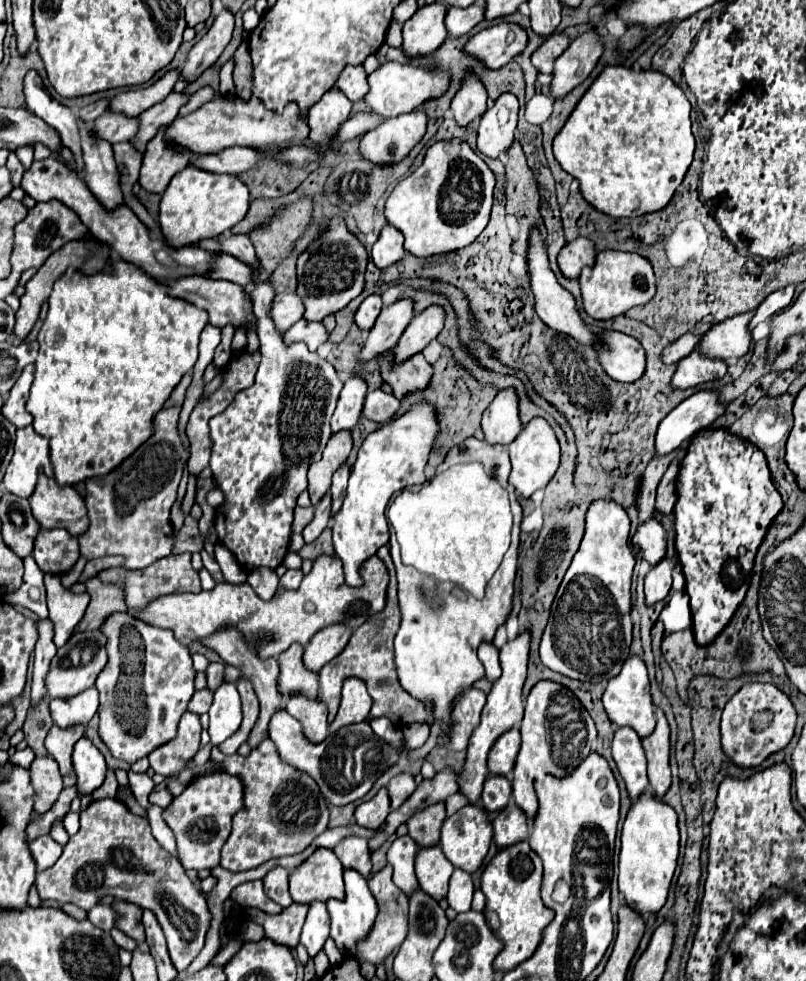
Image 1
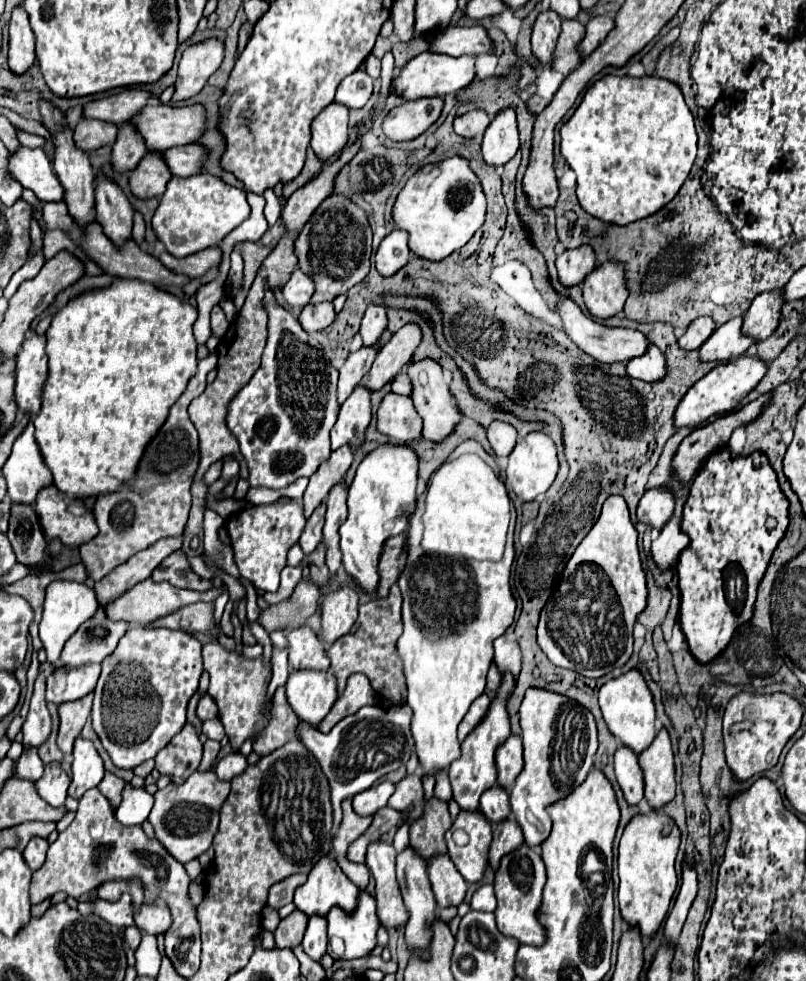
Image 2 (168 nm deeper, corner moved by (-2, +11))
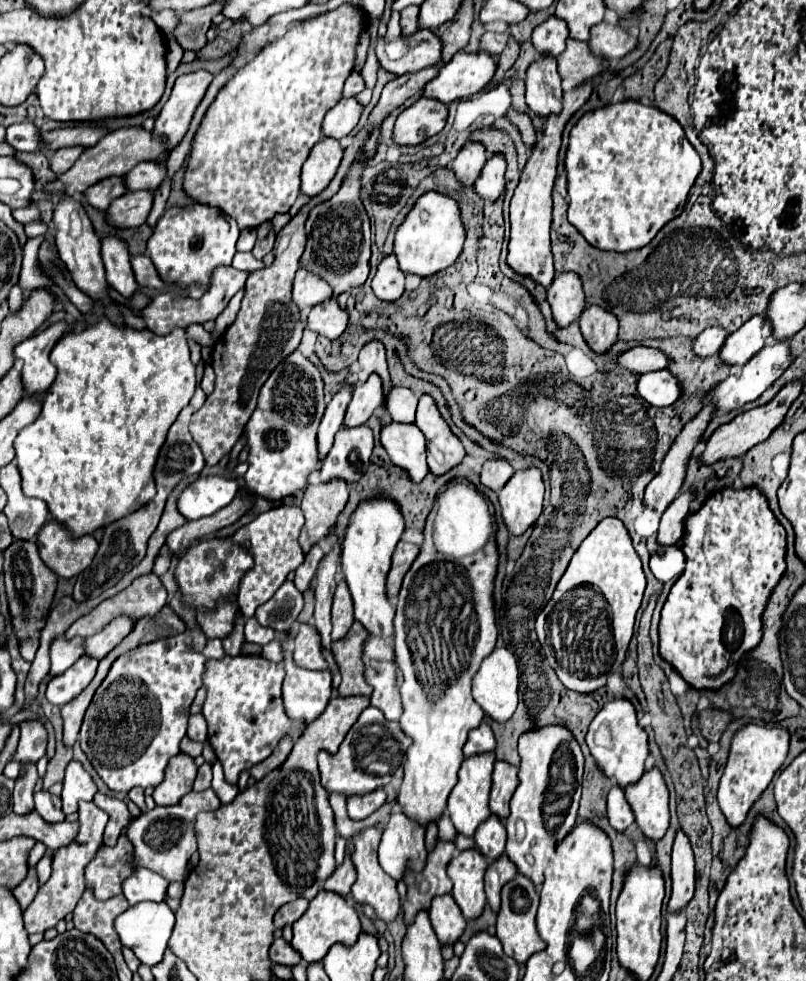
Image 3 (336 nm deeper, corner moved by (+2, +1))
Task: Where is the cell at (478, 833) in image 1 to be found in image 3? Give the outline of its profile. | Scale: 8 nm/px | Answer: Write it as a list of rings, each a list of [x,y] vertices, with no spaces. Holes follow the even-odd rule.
[[[461,851],[449,863],[449,877],[453,881],[453,899],[461,909],[467,921],[481,917],[485,907],[485,891],[483,891],[483,877],[487,869],[487,859],[477,851]]]

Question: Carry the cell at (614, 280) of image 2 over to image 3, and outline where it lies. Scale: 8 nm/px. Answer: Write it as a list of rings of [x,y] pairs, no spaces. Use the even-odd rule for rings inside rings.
[[[587,307],[579,319],[581,335],[587,345],[603,355],[617,341],[617,319],[609,315],[609,311],[601,311],[601,307]]]

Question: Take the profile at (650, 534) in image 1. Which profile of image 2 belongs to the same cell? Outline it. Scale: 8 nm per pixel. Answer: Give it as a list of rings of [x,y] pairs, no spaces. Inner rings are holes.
[[[651,489],[647,491],[637,507],[637,519],[647,525],[651,535],[659,535],[659,531],[665,527],[665,523],[673,515],[675,499],[665,489]]]

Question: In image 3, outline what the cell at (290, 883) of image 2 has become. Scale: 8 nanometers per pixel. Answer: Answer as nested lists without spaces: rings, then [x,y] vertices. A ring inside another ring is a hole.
[[[297,899],[293,903],[287,903],[285,907],[281,907],[281,911],[277,911],[277,915],[275,915],[275,927],[283,929],[285,925],[293,925],[307,911],[307,907],[309,907],[307,899]]]

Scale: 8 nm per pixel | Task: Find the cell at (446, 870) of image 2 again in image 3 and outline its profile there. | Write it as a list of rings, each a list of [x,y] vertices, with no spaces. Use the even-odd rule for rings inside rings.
[[[451,895],[433,899],[429,919],[441,945],[455,945],[465,931],[465,917],[461,915],[461,911],[457,911],[457,905],[453,903]]]

